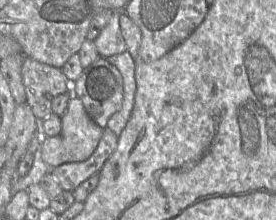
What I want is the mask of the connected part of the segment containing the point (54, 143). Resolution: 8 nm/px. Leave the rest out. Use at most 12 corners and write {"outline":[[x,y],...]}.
{"outline":[[77,96],[59,135],[42,140],[50,168],[87,160],[103,135]]}

